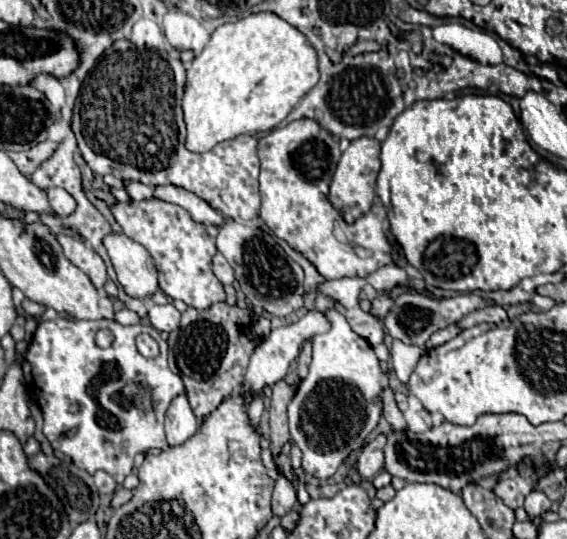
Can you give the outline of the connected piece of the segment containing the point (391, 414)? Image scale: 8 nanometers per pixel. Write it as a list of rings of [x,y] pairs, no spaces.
[[[386,387],[384,391],[382,391],[382,403],[384,403],[384,417],[386,417],[386,421],[392,425],[392,429],[394,431],[404,431],[408,425],[406,425],[406,421],[404,421],[404,415],[400,413],[400,409],[398,409],[398,405],[396,405],[396,401],[394,401],[394,393],[392,393],[392,389],[390,387]]]

